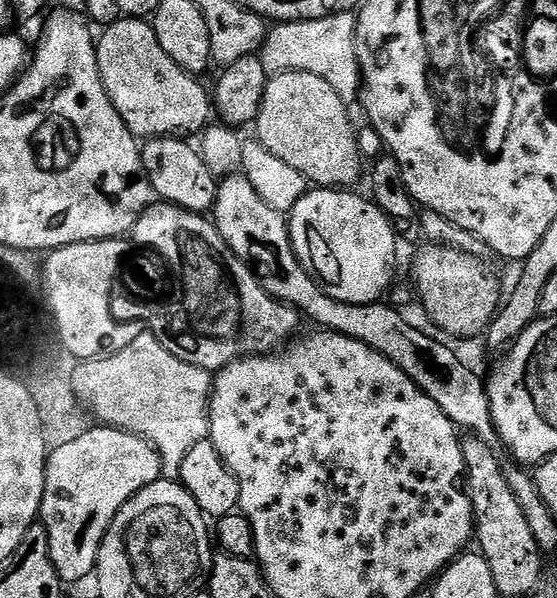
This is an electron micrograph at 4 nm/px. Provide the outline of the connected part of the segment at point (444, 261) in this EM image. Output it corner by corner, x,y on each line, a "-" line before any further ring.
428,246
416,260
416,288
420,291
420,300
428,311
428,316
444,332
452,336
476,336
485,331
492,323
492,317
502,307
500,280
480,261
479,255
462,252
451,246

